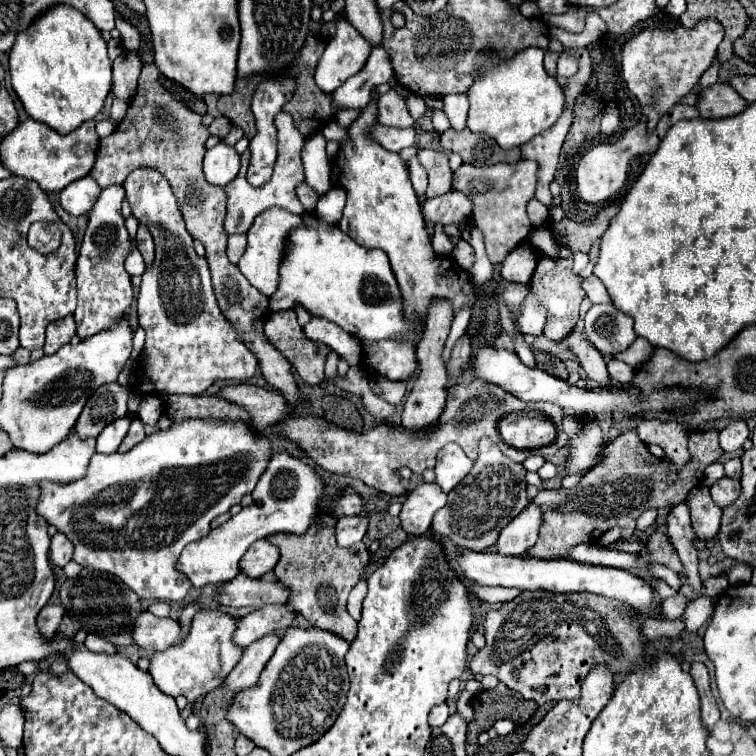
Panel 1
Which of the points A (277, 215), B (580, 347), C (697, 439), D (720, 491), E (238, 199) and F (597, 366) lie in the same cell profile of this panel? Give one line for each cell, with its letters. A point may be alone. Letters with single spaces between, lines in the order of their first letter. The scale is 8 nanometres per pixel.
A
B F
C
D
E

